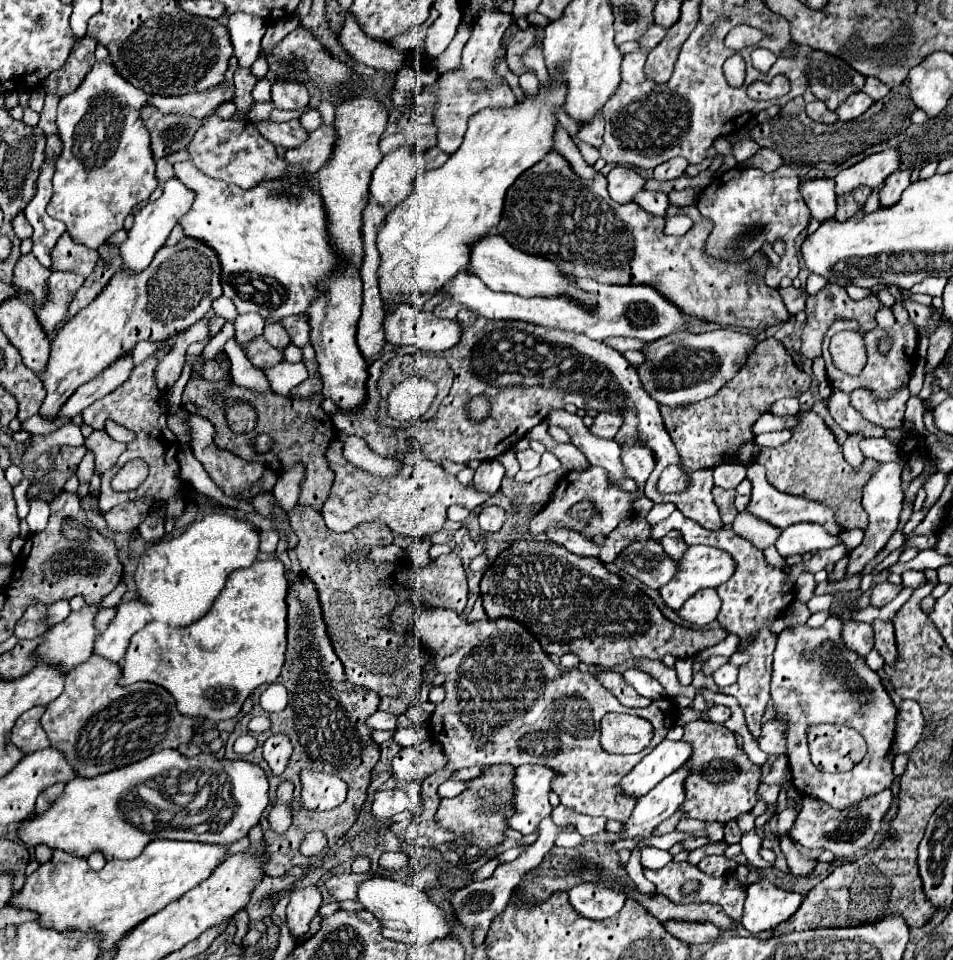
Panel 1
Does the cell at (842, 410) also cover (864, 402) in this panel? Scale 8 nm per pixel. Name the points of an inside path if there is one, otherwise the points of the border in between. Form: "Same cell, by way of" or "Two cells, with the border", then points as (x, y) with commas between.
Two cells, with the border (850, 395), (851, 404), (855, 407), (855, 410), (858, 410), (869, 422), (884, 428), (886, 431)

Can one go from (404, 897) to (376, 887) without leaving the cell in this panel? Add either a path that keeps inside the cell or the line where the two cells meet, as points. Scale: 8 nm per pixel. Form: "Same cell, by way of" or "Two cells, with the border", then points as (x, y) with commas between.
Same cell, by way of (390, 895)

